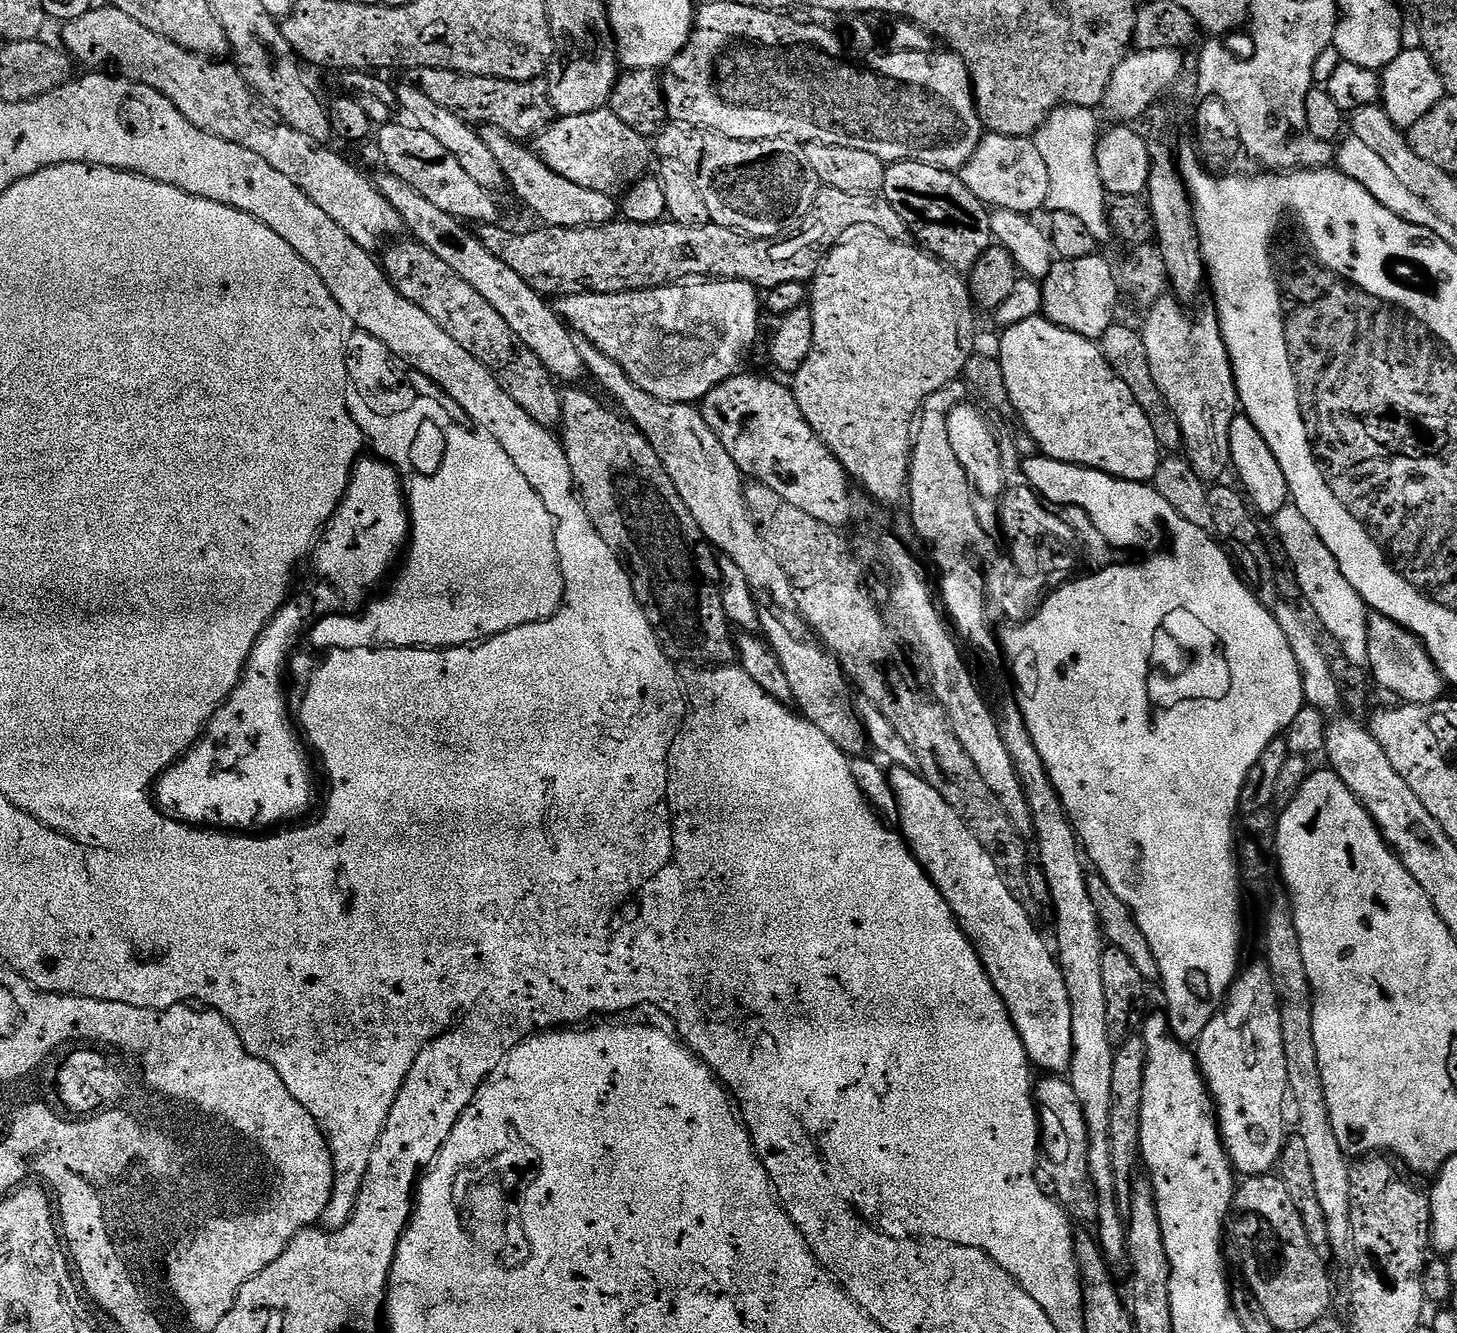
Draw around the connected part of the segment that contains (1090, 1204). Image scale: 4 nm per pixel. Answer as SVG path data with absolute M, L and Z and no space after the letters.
M1048 1074L1045 1080L1035 1085L1034 1099L1038 1105L1040 1118L1040 1143L1042 1145L1042 1156L1048 1159L1048 1172L1052 1175L1052 1184L1056 1187L1055 1199L1061 1208L1068 1213L1073 1221L1088 1220L1095 1221L1098 1214L1098 1202L1096 1192L1092 1189L1092 1179L1088 1173L1088 1127L1084 1124L1084 1115L1078 1102L1078 1094L1074 1094L1071 1083L1059 1075Z

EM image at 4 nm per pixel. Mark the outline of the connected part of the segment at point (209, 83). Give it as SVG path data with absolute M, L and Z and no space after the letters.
M93 6L86 14L82 14L82 18L69 20L61 28L64 28L60 32L61 38L64 39L63 51L77 65L85 64L83 67L88 70L107 70L109 73L125 76L128 80L136 80L139 84L150 86L166 98L170 98L170 102L174 102L174 106L178 106L181 114L191 124L198 126L198 130L222 138L226 142L234 142L246 150L254 150L258 158L270 162L274 170L286 174L286 178L290 178L290 182L294 182L294 186L298 186L298 190L302 190L302 194L306 194L306 198L310 198L314 206L320 207L337 226L342 226L342 230L346 230L346 234L350 234L350 238L354 238L358 246L372 250L383 236L396 238L405 231L398 210L394 210L394 206L390 206L390 202L382 198L371 175L363 176L346 157L324 148L328 146L321 141L283 124L261 103L252 87L242 78L235 63L220 64L224 62L182 50L182 46L174 46L174 42L162 38L162 34L154 34L154 30L146 30L146 26L134 22L134 18L122 14L122 10L111 6L105 6L105 8Z

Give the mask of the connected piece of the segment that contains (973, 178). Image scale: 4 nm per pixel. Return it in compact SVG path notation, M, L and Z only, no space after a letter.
M993 132L981 136L974 154L959 169L958 175L974 198L993 209L1036 214L1050 200L1050 174L1046 170L1046 161L1038 154L1035 139L1026 136L1003 136Z

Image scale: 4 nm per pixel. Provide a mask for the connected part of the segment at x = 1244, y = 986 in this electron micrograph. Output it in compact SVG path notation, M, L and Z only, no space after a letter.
M1267 963L1252 964L1243 969L1232 982L1228 989L1227 997L1215 1018L1208 1023L1206 1030L1202 1030L1199 1040L1194 1044L1196 1063L1200 1065L1200 1072L1204 1075L1204 1083L1208 1085L1208 1091L1212 1093L1216 1105L1216 1118L1220 1126L1220 1137L1224 1140L1224 1148L1228 1152L1228 1158L1232 1167L1241 1177L1263 1176L1271 1173L1280 1163L1280 1153L1284 1151L1286 1135L1284 1136L1284 1099L1290 1096L1288 1086L1288 1071L1286 1070L1286 1054L1284 1053L1284 1023L1282 1022L1282 1005L1280 996L1276 993L1276 983L1272 980L1272 971Z

